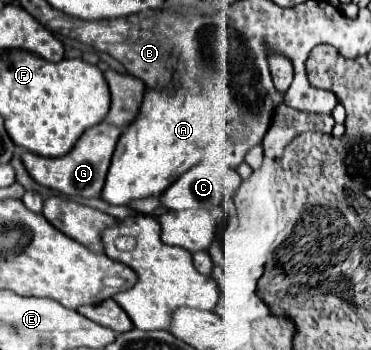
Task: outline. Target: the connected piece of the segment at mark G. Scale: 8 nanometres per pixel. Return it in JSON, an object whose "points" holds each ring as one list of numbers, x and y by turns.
{"points":[[107,121,97,123,93,127,87,129,87,133,81,135,81,139,73,145,73,149,57,159,49,159,49,157,41,157,35,155,31,151,21,153,21,161,25,165,25,169,29,171,29,175,39,183,45,185,49,189,61,191,65,195,81,195,81,197,99,197,101,189,105,185,105,177,109,171,109,163,111,163,111,155,115,151,117,139,121,135,121,129,115,125,109,125]]}

